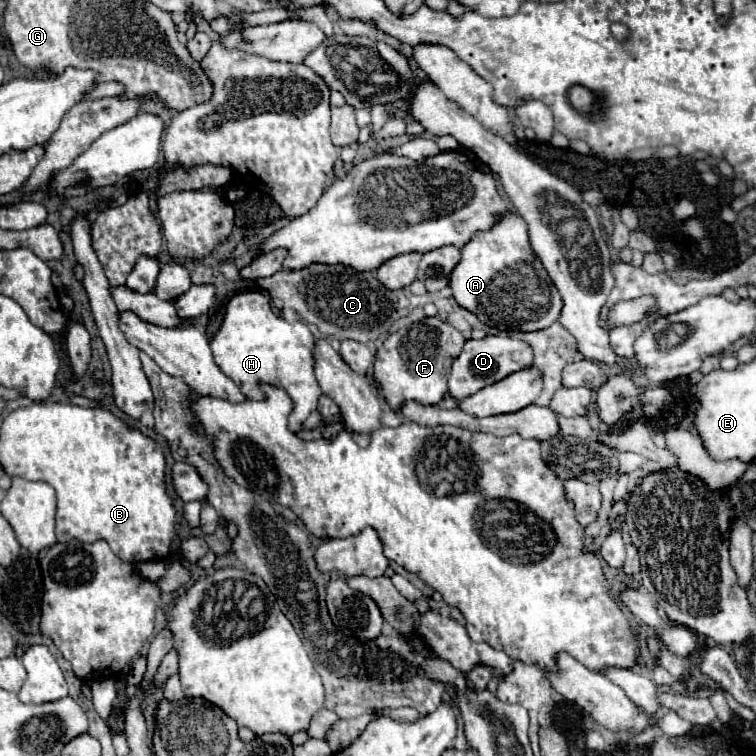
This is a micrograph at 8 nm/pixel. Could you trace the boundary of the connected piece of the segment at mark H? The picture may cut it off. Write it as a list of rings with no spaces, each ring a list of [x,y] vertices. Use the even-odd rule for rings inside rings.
[[[251,290],[251,292],[239,292],[235,294],[229,304],[227,304],[227,316],[223,318],[221,330],[213,336],[211,340],[211,350],[217,366],[235,382],[239,384],[241,392],[249,400],[265,400],[265,394],[261,390],[263,384],[283,388],[289,398],[293,400],[293,416],[289,416],[289,430],[299,432],[307,416],[317,408],[321,390],[313,374],[313,348],[315,348],[315,334],[305,322],[293,322],[289,324],[287,320],[275,316],[269,308],[269,296],[265,296],[261,290]]]

